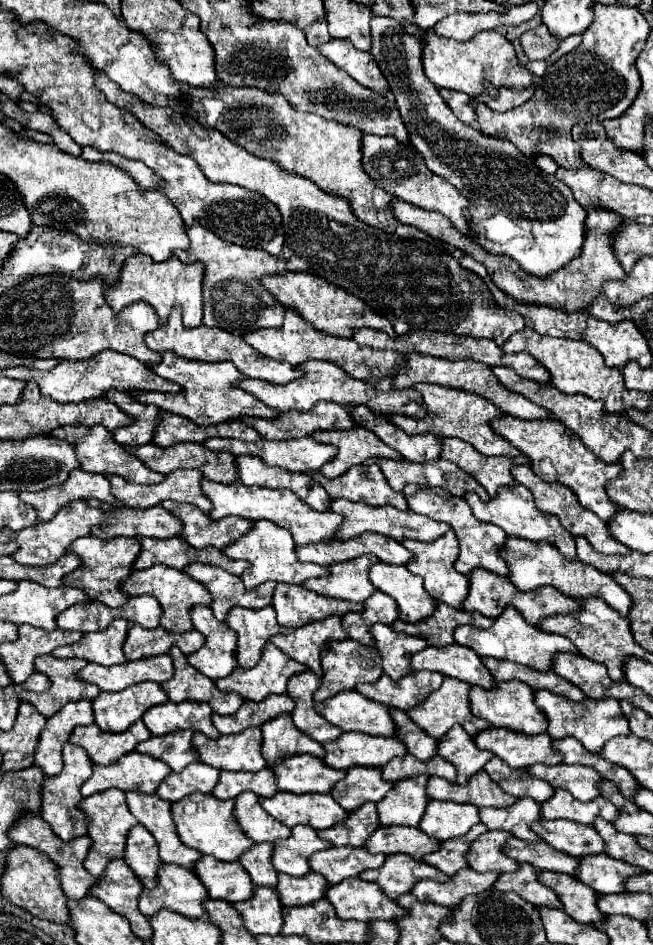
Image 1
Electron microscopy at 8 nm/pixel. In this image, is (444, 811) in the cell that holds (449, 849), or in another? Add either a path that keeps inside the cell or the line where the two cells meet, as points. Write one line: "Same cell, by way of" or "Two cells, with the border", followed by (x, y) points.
Two cells, with the border (440, 842), (444, 842), (444, 840), (451, 840), (452, 838), (457, 838), (458, 836), (464, 836), (464, 834), (467, 834), (476, 824), (480, 823)

